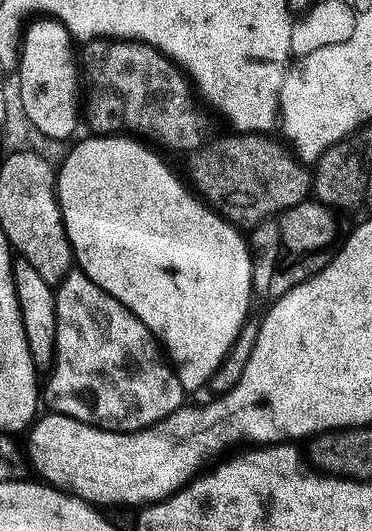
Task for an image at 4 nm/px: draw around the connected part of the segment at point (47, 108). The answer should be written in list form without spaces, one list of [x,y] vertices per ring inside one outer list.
[[[39,17],[34,20],[35,23],[27,31],[27,36],[23,39],[23,56],[19,59],[19,103],[21,106],[22,114],[29,117],[31,124],[35,125],[41,133],[46,135],[47,138],[51,138],[56,143],[62,143],[69,137],[73,136],[75,131],[81,127],[81,63],[77,58],[77,51],[75,55],[75,47],[77,47],[76,40],[72,39],[71,35],[65,29],[65,25],[58,23],[56,19],[49,19],[46,17]]]

